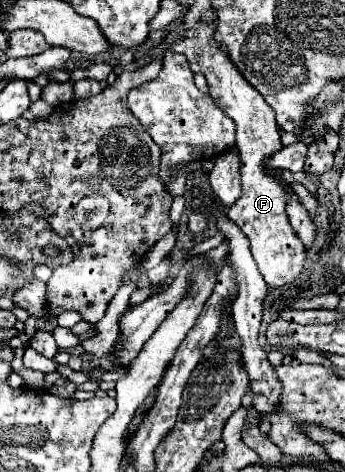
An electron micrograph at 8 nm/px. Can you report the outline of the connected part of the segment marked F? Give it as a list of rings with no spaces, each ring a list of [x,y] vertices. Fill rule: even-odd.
[[[197,23],[193,29],[185,33],[185,37],[177,45],[165,45],[171,51],[177,51],[187,57],[191,71],[205,75],[209,83],[209,93],[215,99],[215,103],[235,121],[237,125],[237,151],[239,151],[239,163],[241,163],[241,199],[237,199],[237,205],[233,205],[227,211],[227,217],[247,235],[251,243],[253,257],[257,261],[257,267],[271,287],[283,287],[289,285],[293,279],[299,277],[303,263],[305,263],[305,245],[293,231],[289,217],[285,213],[287,201],[289,201],[289,189],[281,183],[279,173],[267,167],[267,159],[271,159],[277,151],[283,149],[281,135],[277,131],[275,113],[269,109],[265,99],[255,91],[241,73],[233,67],[233,63],[225,57],[221,49],[217,49],[217,43],[213,43],[213,25]]]

